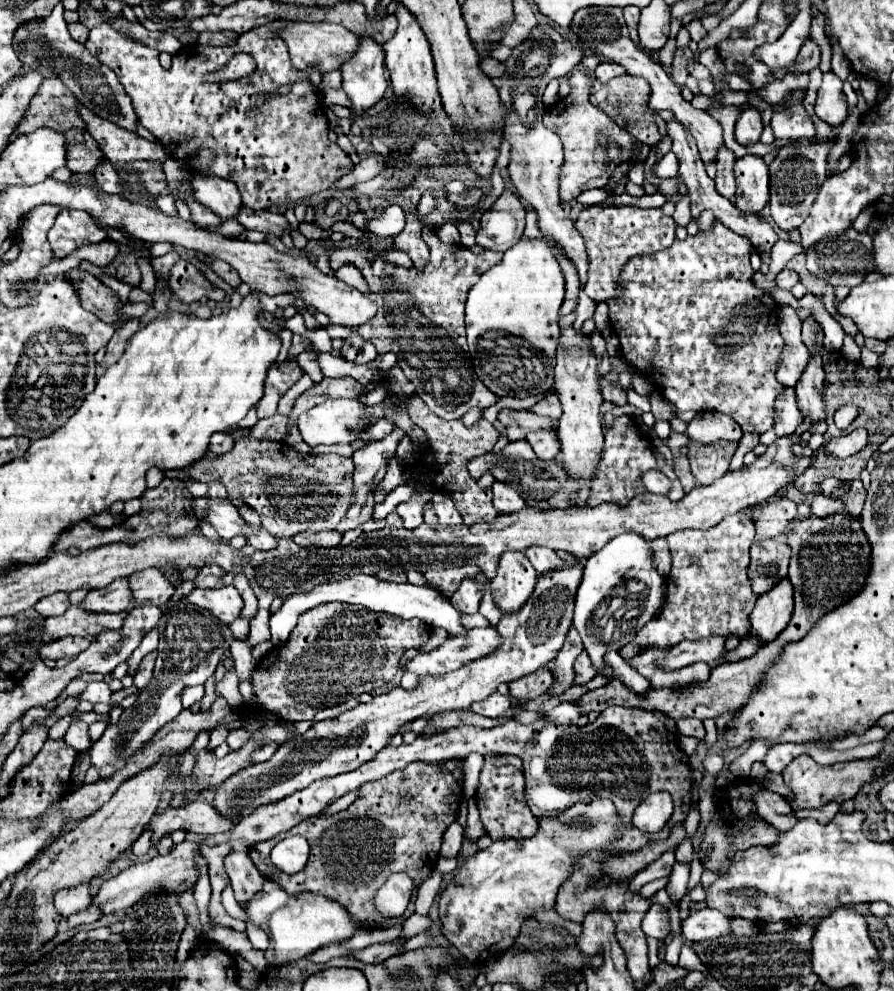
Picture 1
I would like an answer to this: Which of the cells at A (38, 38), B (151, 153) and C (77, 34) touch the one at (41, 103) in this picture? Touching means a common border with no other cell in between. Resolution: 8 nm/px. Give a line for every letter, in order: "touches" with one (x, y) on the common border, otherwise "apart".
A: touches (68, 87)
B: touches (81, 117)
C: apart

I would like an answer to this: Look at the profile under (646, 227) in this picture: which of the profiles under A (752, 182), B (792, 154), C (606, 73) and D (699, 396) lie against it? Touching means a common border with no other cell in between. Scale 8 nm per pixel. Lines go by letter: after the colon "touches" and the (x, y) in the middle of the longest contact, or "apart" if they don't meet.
A: apart
B: apart
C: apart
D: touches (628, 262)

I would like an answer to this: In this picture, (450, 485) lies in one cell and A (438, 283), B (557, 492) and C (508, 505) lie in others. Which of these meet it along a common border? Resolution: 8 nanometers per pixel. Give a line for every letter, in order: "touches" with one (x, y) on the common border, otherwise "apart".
A: touches (433, 411)
B: touches (470, 460)
C: touches (492, 501)

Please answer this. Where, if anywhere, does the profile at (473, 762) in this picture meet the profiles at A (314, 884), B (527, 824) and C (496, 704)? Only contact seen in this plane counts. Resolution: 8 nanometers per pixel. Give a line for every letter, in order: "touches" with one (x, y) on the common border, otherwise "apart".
A: touches (463, 778)
B: touches (479, 776)
C: apart

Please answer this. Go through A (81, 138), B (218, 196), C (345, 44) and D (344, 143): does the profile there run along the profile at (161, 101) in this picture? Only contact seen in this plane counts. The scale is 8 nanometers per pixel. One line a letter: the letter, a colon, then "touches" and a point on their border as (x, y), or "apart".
A: apart
B: touches (223, 178)
C: touches (287, 49)
D: touches (345, 153)

